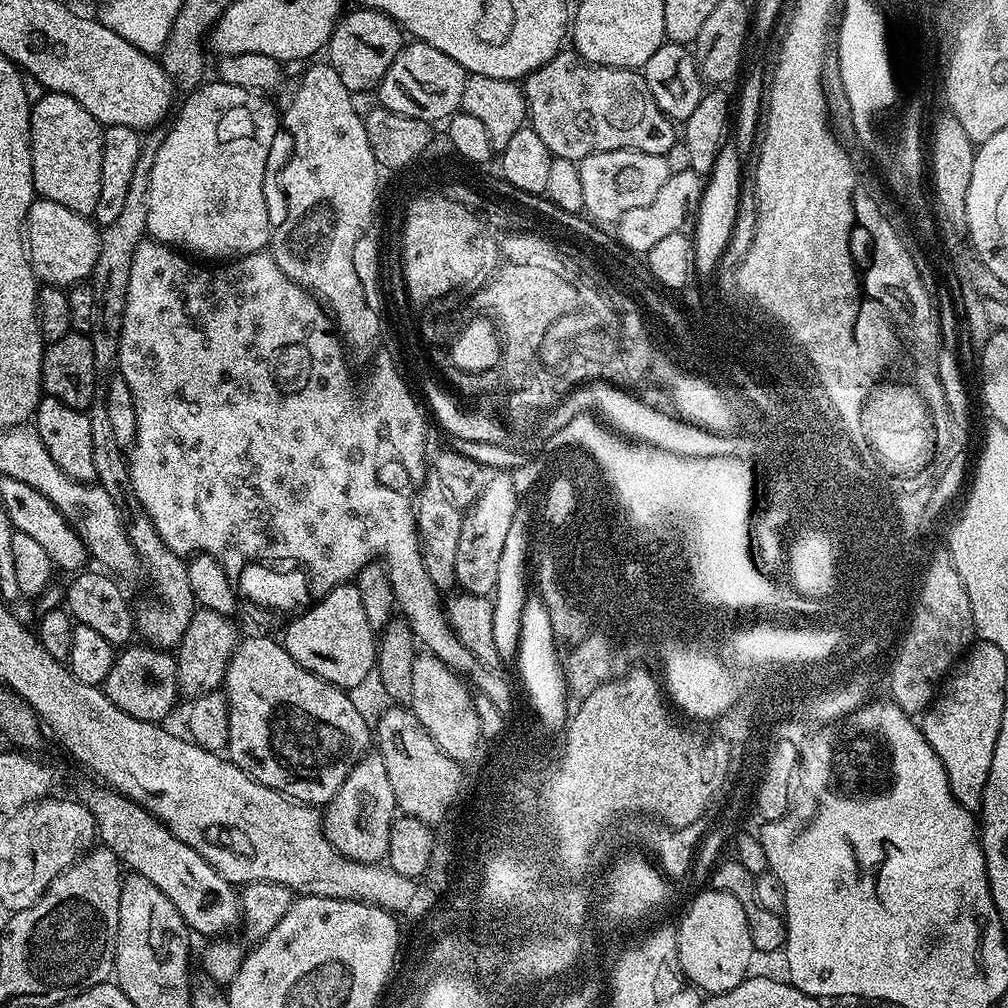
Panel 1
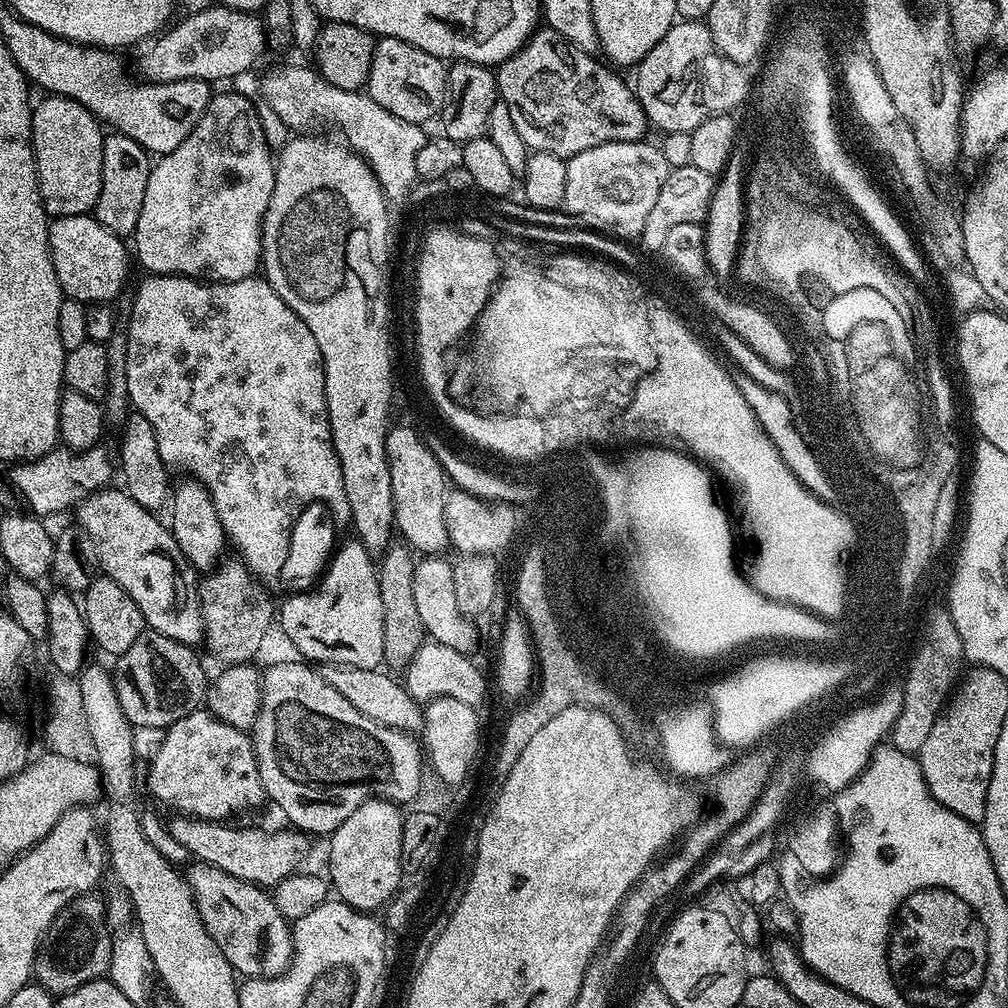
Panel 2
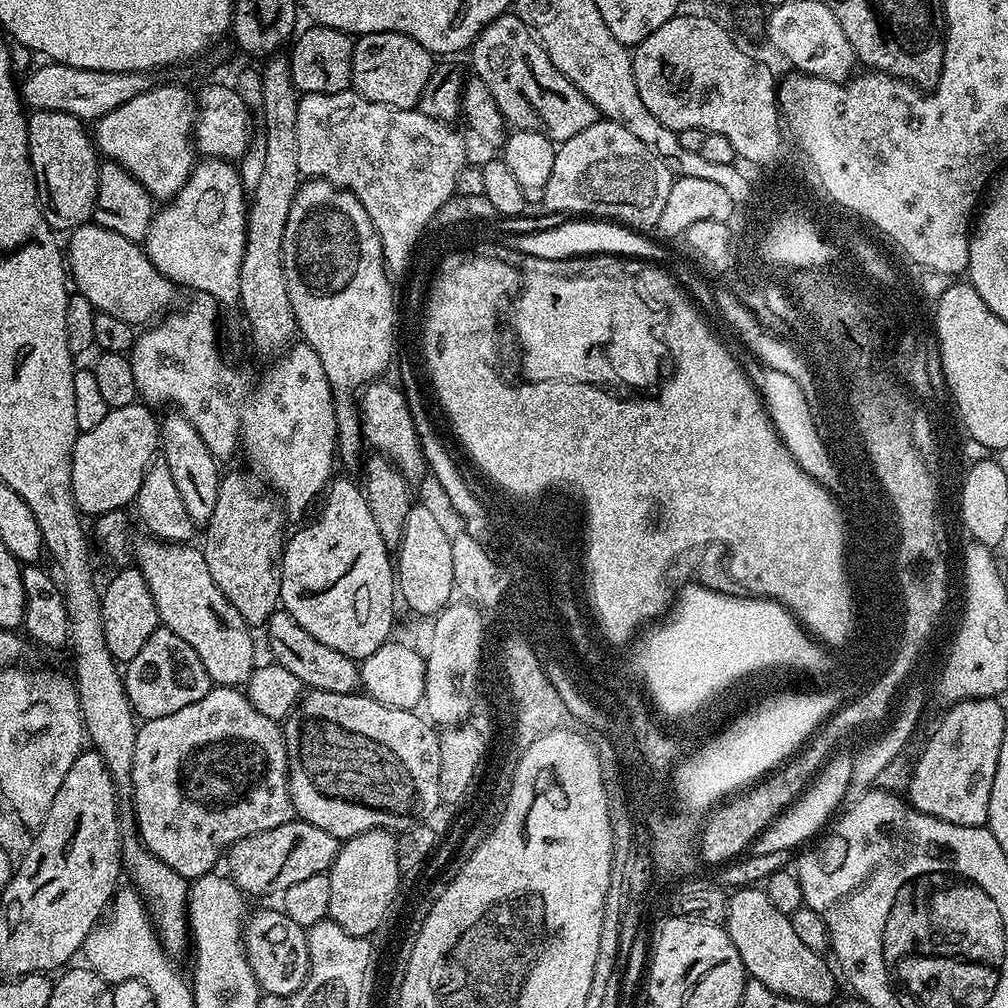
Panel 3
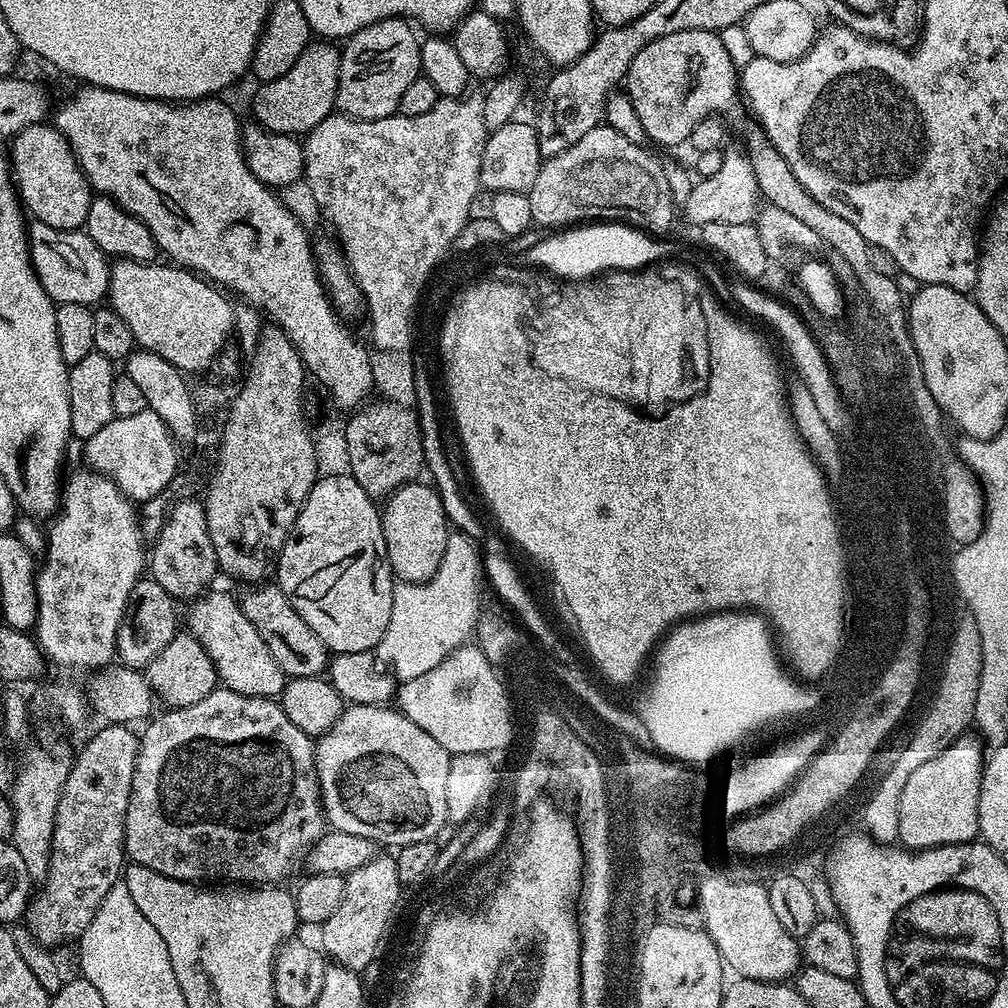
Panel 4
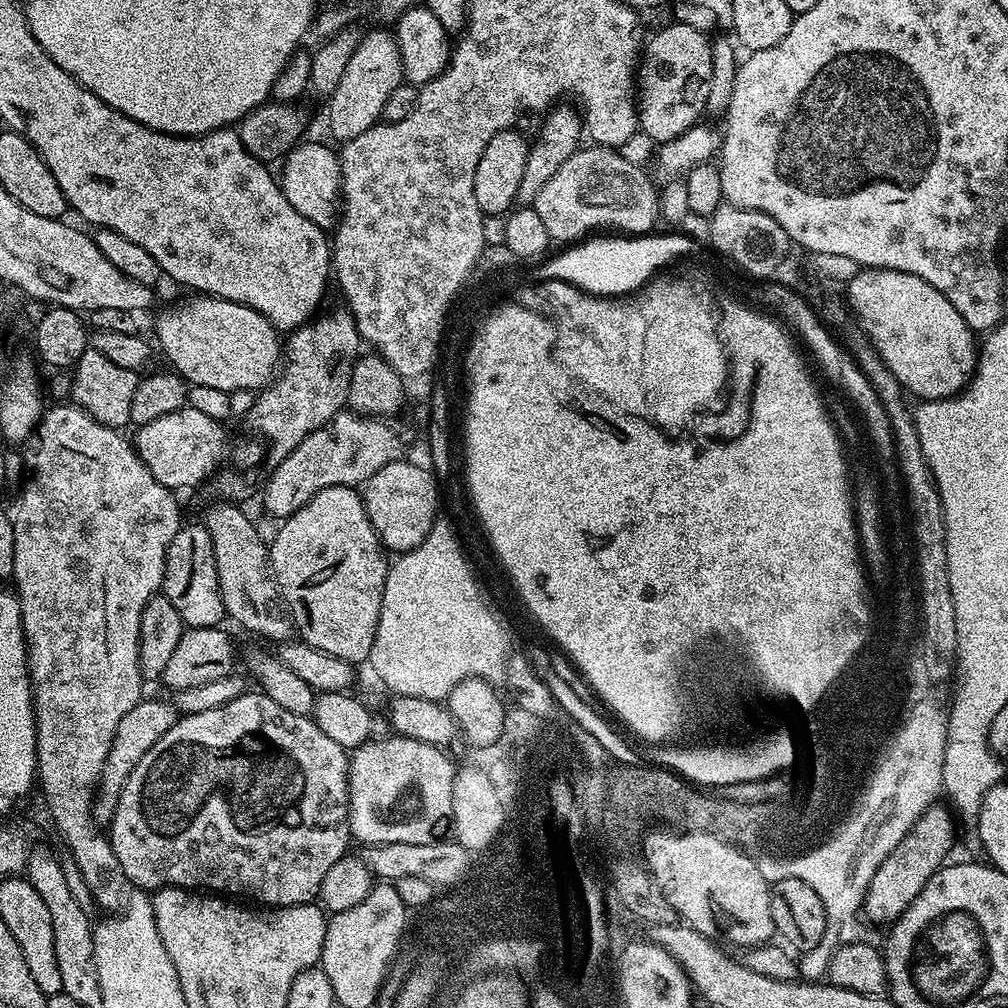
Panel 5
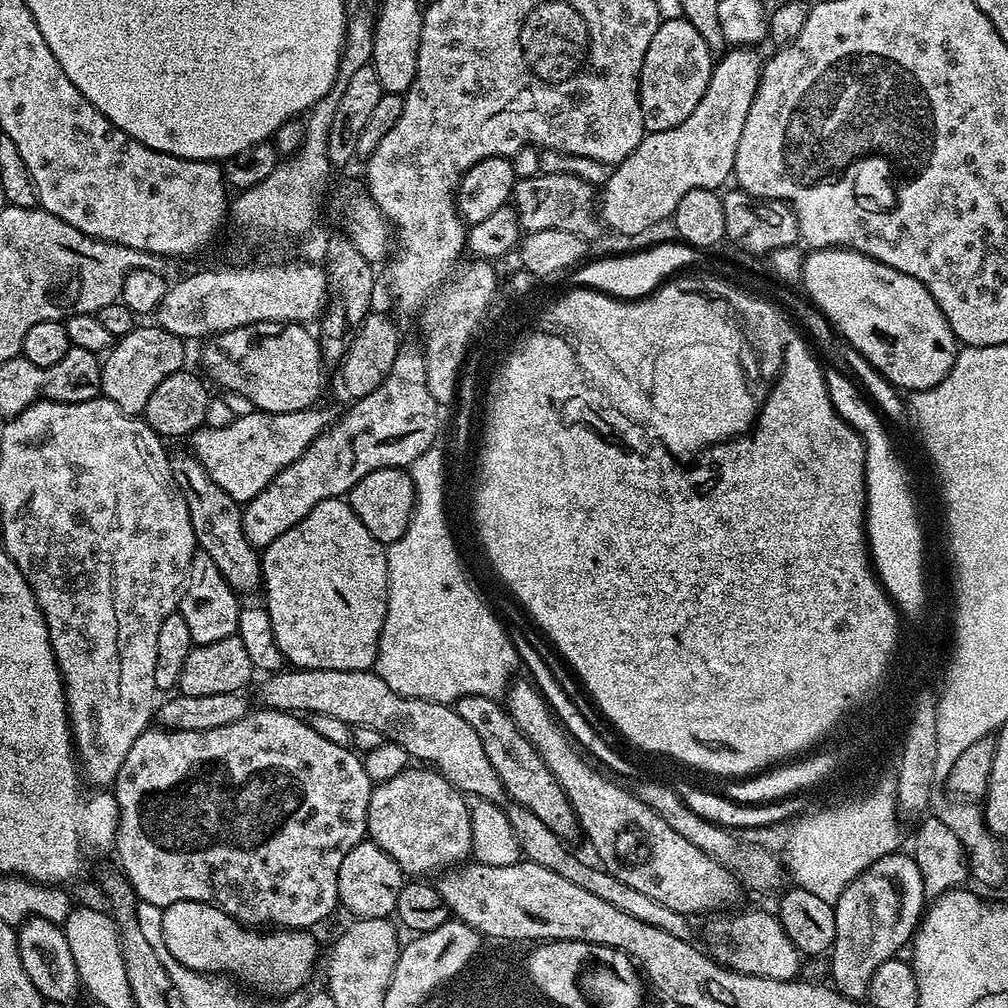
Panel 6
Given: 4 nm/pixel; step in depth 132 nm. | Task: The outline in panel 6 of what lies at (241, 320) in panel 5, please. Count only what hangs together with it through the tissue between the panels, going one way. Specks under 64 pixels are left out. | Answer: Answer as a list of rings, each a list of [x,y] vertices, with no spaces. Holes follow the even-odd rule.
[[[262,322],[261,324],[247,324],[241,328],[235,328],[234,330],[228,330],[226,332],[219,332],[218,335],[211,337],[207,341],[208,344],[204,348],[204,368],[208,371],[207,379],[211,381],[213,385],[221,384],[224,387],[225,393],[236,392],[242,398],[250,398],[253,409],[262,412],[290,412],[290,411],[305,411],[308,408],[313,407],[317,403],[315,401],[320,396],[320,391],[324,388],[324,366],[326,366],[326,360],[321,355],[321,341],[317,339],[315,335],[313,337],[308,333],[309,329],[302,324],[275,324],[274,322]]]

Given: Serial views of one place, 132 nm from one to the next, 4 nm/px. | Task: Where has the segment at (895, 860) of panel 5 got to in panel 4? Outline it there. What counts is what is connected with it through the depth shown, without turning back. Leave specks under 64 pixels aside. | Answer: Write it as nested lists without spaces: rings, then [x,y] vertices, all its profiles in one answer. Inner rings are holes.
[[[971,735],[958,737],[950,747],[910,774],[898,802],[898,840],[903,847],[923,850],[940,844],[970,844],[980,836],[978,802],[986,748]]]

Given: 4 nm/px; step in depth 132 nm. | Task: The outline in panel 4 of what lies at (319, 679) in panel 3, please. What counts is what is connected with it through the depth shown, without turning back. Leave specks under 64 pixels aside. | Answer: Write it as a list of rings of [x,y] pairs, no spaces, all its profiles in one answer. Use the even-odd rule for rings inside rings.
[[[264,582],[259,586],[247,589],[245,596],[239,597],[240,609],[246,618],[250,618],[254,630],[258,630],[262,642],[266,642],[266,650],[274,654],[274,662],[284,671],[285,677],[310,678],[323,677],[329,667],[330,653],[328,647],[306,626],[306,622],[292,608],[291,602],[282,594],[280,585],[275,582]]]

